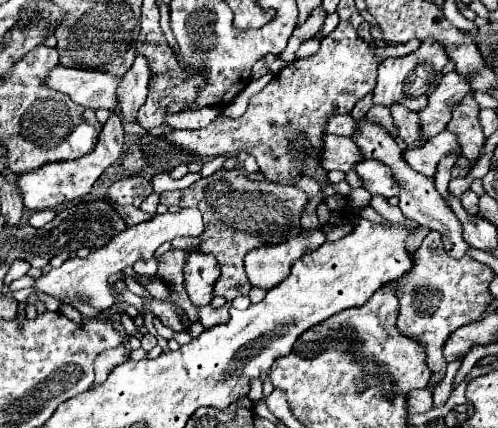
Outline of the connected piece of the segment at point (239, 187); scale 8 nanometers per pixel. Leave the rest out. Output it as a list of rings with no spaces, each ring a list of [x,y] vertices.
[[[220,169],[214,175],[200,179],[182,191],[166,191],[160,195],[164,205],[196,207],[204,217],[204,231],[198,237],[200,245],[192,251],[210,253],[218,261],[220,277],[214,283],[214,295],[220,295],[232,301],[236,295],[248,295],[252,289],[244,275],[244,255],[256,247],[274,245],[298,237],[302,233],[302,213],[308,205],[308,195],[298,187],[270,183],[270,181],[252,181],[244,175],[242,169]]]

